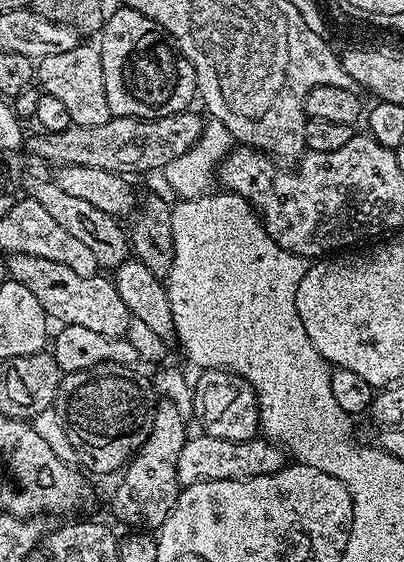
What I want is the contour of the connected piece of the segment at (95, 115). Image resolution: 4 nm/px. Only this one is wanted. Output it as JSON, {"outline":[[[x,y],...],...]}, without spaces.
{"outline":[[[78,45],[65,53],[51,53],[50,56],[43,57],[36,64],[35,79],[44,94],[57,98],[67,108],[67,113],[71,116],[71,124],[74,127],[79,125],[107,125],[107,121],[114,118],[107,105],[107,85],[103,81],[103,61],[101,60],[101,52],[96,46]]]}

